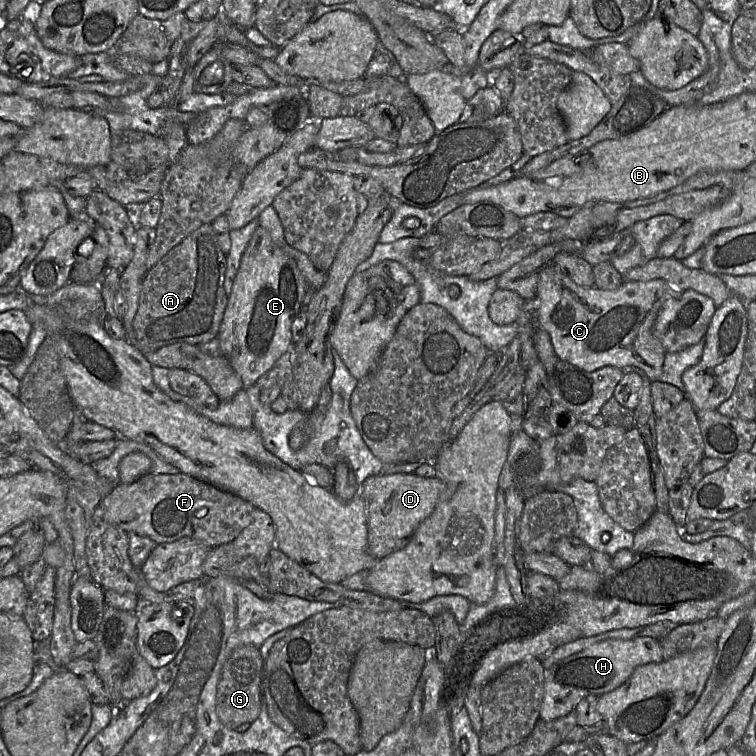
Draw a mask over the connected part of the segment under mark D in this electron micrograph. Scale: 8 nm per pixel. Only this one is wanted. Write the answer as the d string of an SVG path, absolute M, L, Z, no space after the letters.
M395 473L366 478L358 495L365 505L369 554L381 559L404 548L420 523L433 512L442 490L443 484L436 476L422 478L414 473Z

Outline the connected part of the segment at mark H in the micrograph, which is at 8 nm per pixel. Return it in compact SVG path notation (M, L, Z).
M652 637L607 639L597 642L545 669L540 719L551 721L563 717L573 711L583 697L600 696L610 692L625 683L637 666L662 660L664 658L659 639Z

